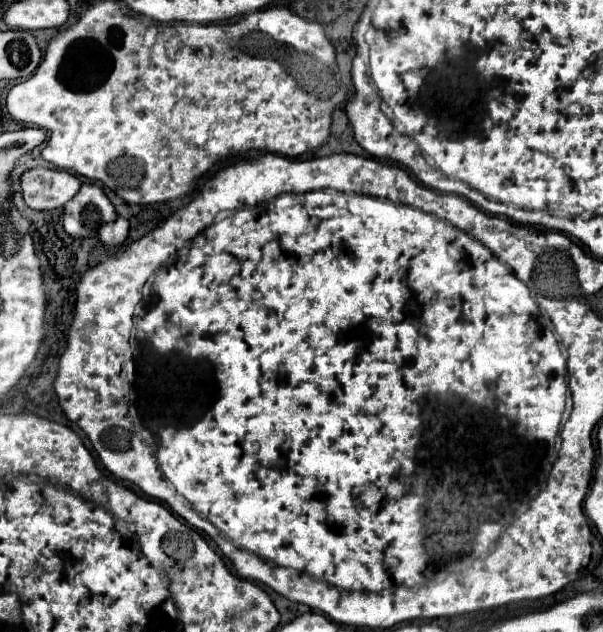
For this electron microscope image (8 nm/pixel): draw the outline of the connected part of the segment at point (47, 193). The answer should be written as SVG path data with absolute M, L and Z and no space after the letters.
M32 168L20 178L26 206L34 210L62 208L80 188L80 180L66 170Z

